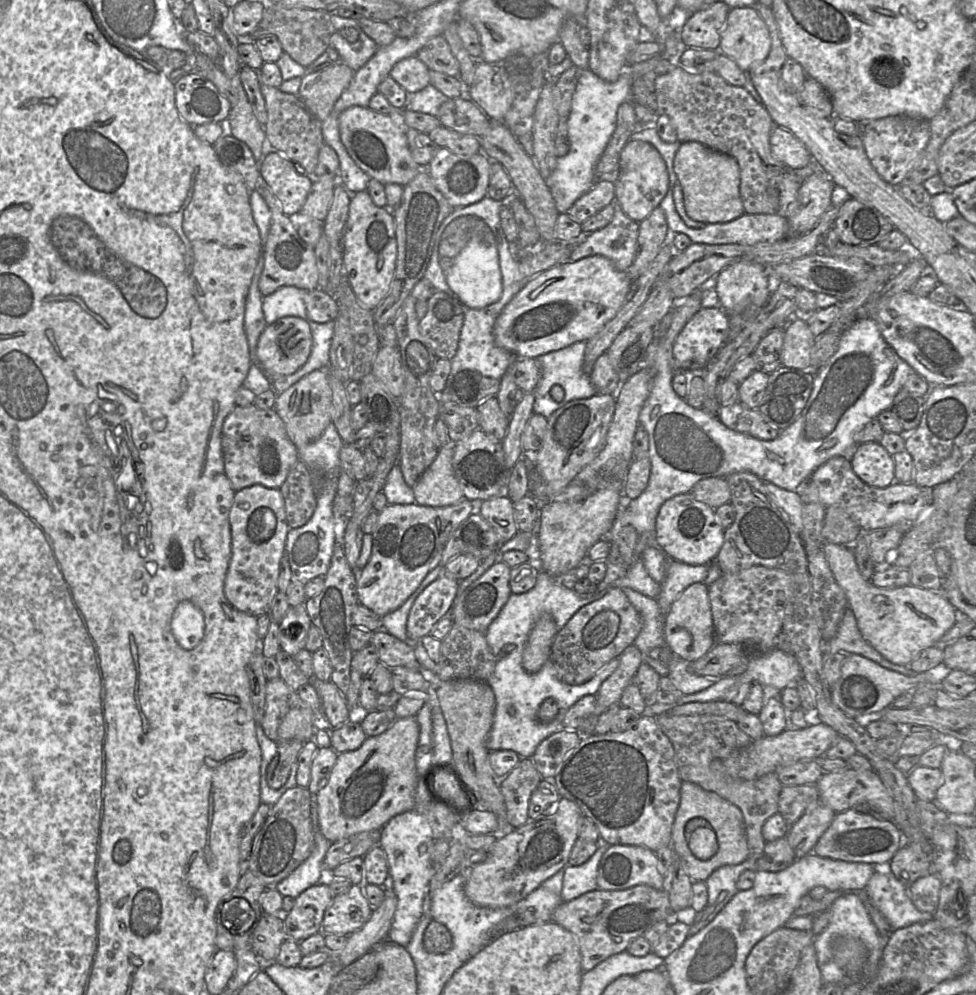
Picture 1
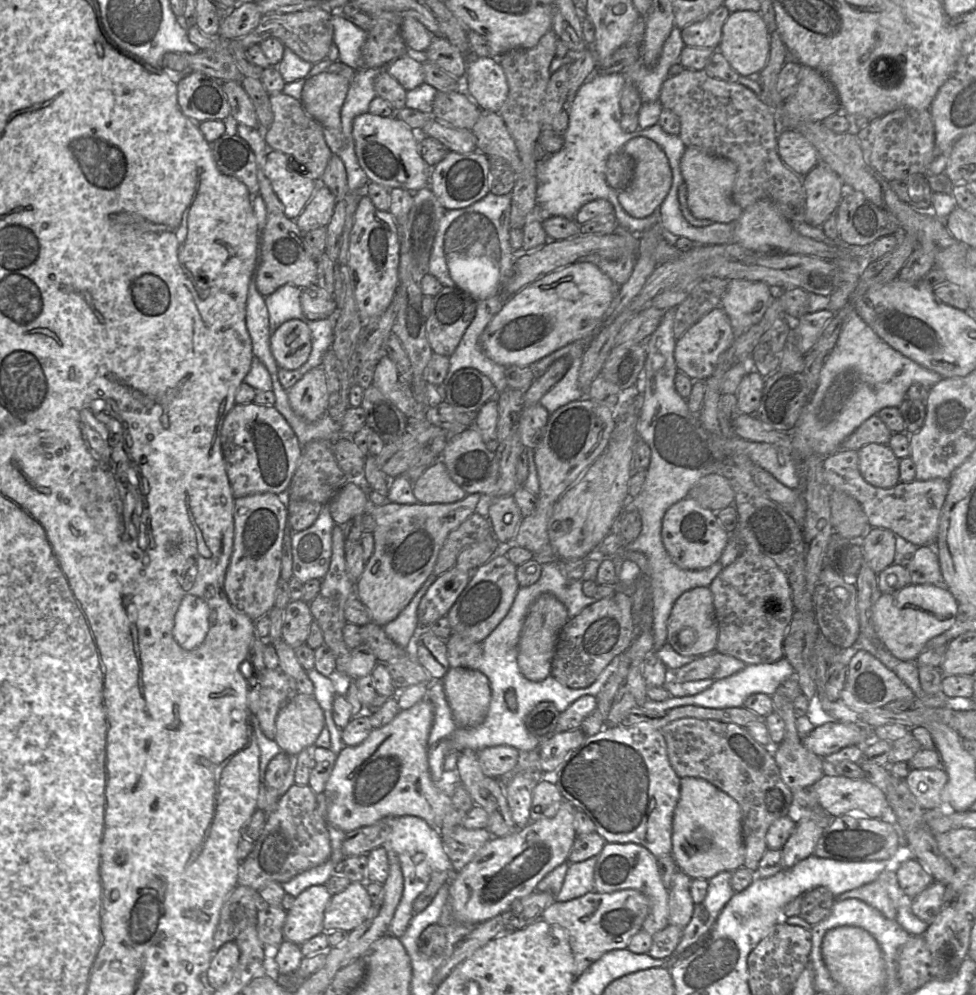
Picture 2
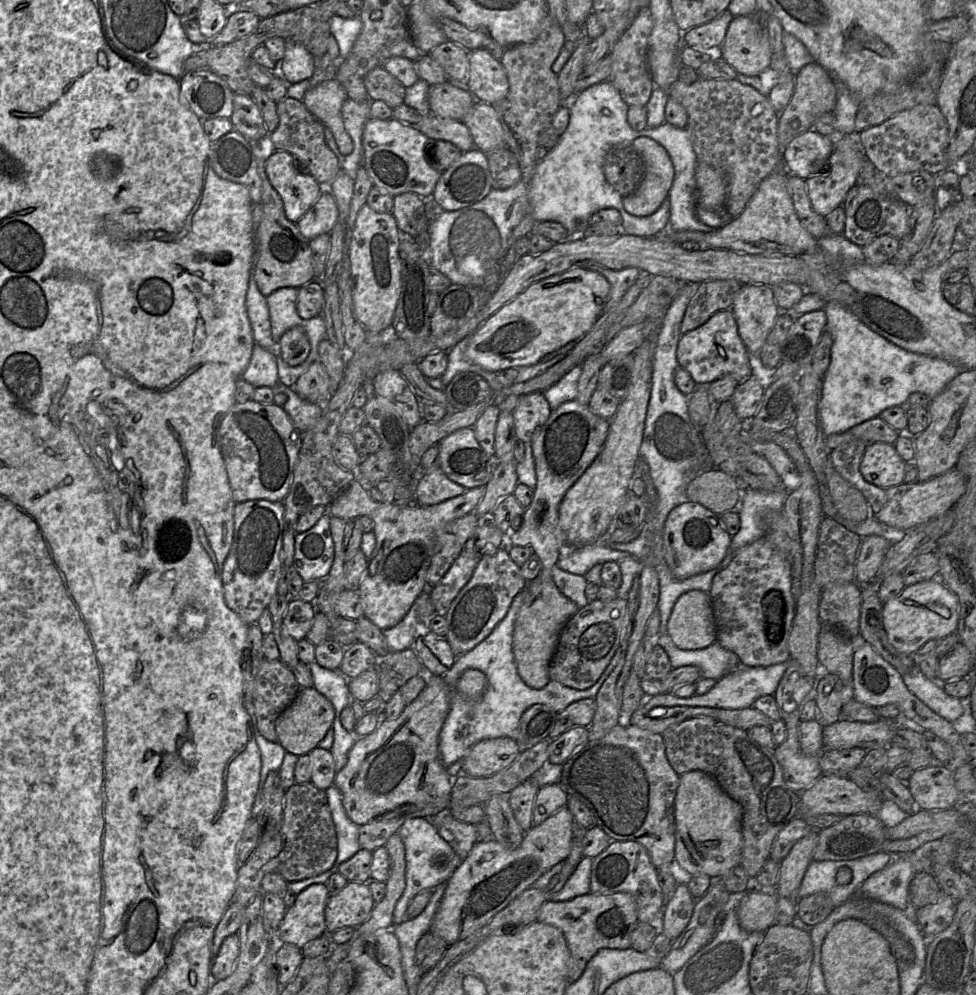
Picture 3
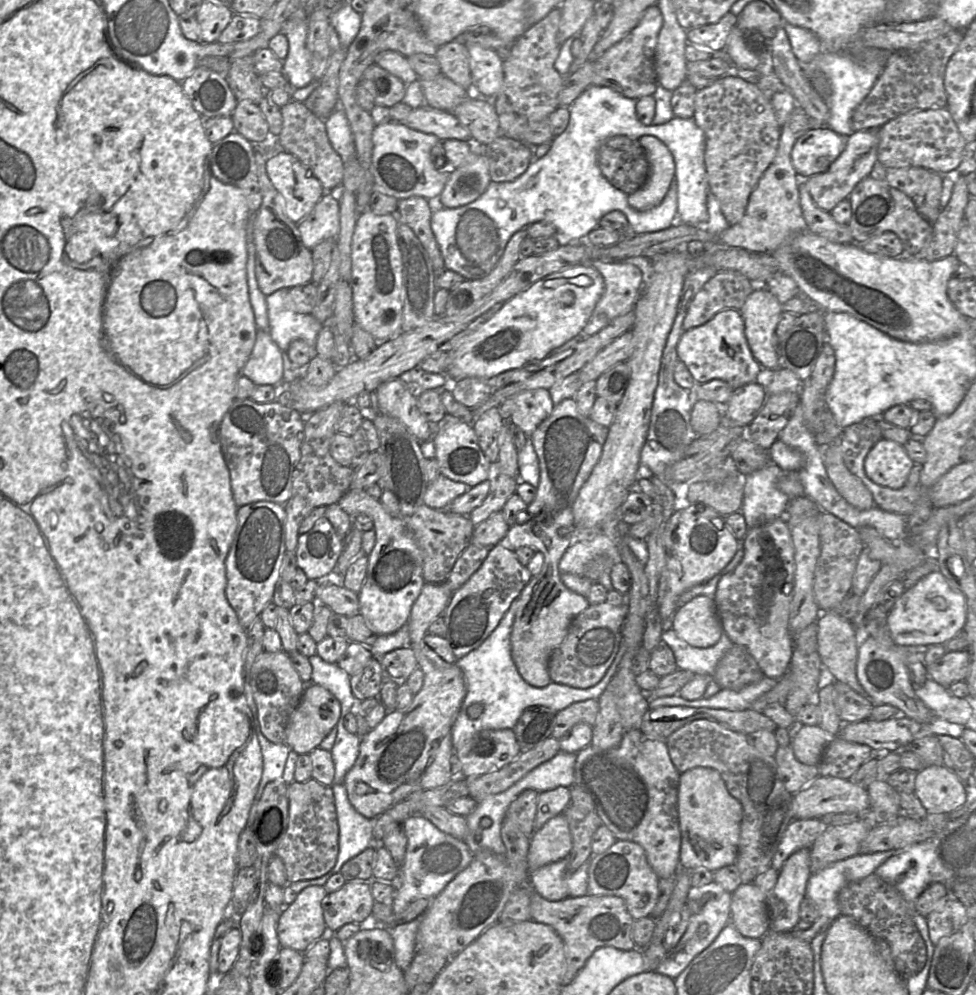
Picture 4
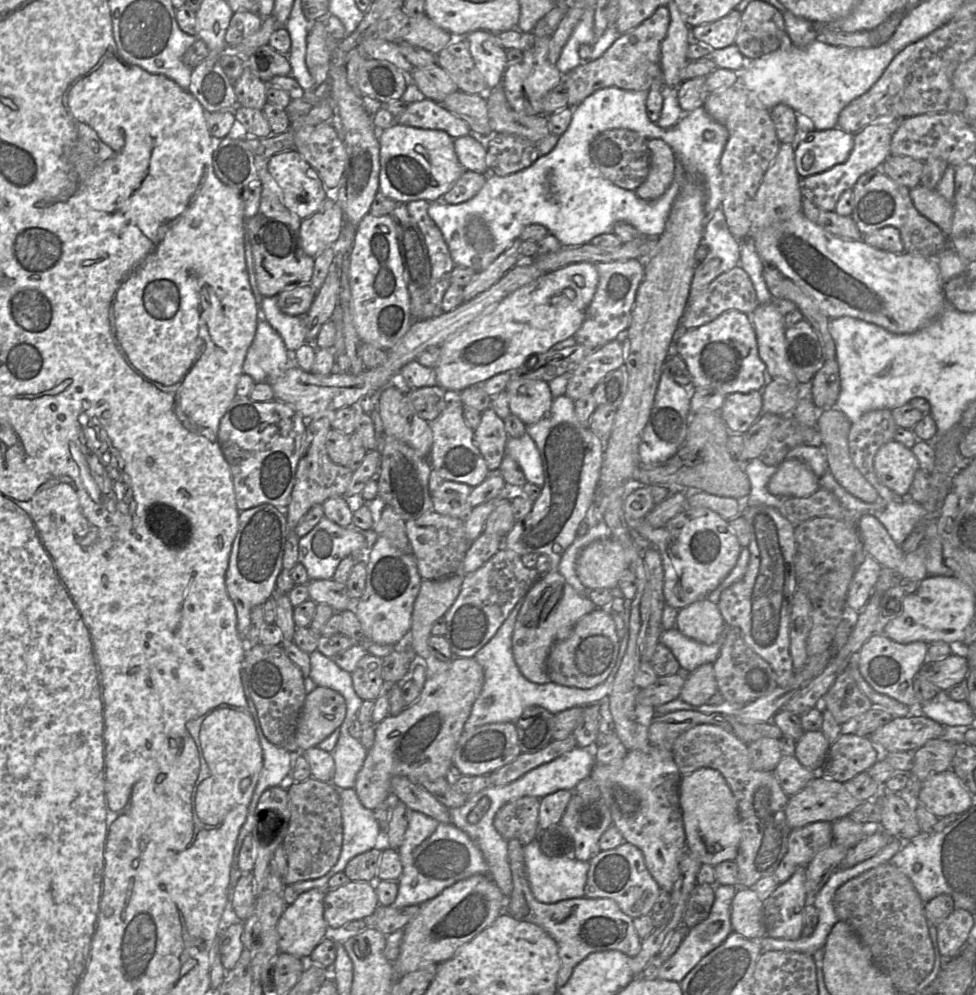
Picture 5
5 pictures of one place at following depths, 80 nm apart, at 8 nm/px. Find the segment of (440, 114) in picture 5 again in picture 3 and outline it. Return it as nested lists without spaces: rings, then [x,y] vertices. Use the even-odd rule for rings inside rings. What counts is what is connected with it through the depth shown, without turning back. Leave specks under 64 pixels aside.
[[[432,113],[412,125],[431,140],[446,140],[457,146],[462,152],[474,148],[474,140],[469,129],[462,121],[440,118]]]

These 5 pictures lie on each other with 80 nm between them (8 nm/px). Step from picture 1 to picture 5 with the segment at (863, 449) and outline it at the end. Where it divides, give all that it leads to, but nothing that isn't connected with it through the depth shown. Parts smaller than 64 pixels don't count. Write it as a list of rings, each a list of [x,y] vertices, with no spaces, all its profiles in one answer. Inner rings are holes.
[[[894,440],[879,448],[873,467],[879,482],[899,497],[908,497],[914,475],[920,469],[912,450]]]

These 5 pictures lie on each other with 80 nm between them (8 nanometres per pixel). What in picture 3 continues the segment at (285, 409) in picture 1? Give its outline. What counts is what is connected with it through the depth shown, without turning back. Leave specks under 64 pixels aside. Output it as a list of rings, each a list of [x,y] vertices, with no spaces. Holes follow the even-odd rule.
[[[314,361],[294,385],[295,392],[313,404],[325,404],[330,399],[330,378],[322,363]]]

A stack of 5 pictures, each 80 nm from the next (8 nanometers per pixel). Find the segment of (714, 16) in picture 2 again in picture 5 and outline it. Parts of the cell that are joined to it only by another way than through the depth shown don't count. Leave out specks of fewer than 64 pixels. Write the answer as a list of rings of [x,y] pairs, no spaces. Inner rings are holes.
[[[732,10],[715,22],[690,27],[690,32],[697,43],[708,44],[714,49],[725,48],[735,42],[741,15],[738,10]]]

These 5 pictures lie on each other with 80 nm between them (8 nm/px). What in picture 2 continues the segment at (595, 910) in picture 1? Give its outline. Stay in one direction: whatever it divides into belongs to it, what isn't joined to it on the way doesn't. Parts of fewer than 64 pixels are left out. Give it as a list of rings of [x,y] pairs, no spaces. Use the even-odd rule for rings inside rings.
[[[623,889],[611,893],[589,892],[566,902],[554,901],[541,919],[567,932],[574,956],[574,975],[578,978],[605,953],[627,948],[631,938],[642,930],[650,910],[650,901],[643,893]]]

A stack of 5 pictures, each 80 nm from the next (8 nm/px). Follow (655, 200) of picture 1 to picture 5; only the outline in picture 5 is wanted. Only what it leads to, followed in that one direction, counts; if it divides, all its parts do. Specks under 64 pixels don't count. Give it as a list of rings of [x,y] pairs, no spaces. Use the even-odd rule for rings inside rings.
[[[648,139],[650,171],[646,180],[635,190],[643,200],[655,200],[662,196],[674,179],[675,154],[661,139]]]

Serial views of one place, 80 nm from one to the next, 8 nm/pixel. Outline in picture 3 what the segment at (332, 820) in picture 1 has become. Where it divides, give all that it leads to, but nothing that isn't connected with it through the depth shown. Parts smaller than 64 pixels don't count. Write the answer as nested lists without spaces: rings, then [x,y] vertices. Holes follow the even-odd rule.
[[[427,675],[426,686],[395,719],[383,720],[371,734],[358,737],[345,767],[336,773],[334,785],[341,791],[344,809],[358,826],[405,804],[425,803],[451,796],[450,775],[439,754],[439,736],[450,711],[451,689],[442,676]]]

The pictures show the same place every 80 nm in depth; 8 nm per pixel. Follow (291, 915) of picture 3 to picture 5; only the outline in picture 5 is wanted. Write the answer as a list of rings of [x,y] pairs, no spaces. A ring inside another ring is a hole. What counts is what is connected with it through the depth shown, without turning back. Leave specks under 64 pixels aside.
[[[310,889],[300,894],[294,903],[286,906],[277,925],[280,952],[308,960],[315,947],[325,937],[333,934],[324,918],[325,896],[325,889]]]

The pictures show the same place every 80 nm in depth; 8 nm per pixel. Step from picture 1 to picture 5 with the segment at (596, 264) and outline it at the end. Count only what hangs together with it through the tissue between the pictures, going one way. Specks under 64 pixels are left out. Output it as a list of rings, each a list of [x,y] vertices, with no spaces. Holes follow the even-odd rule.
[[[579,262],[544,273],[530,284],[518,288],[440,346],[440,357],[434,368],[438,385],[449,394],[457,394],[465,388],[488,380],[499,373],[520,371],[530,356],[545,353],[556,343],[575,335],[585,319],[587,308],[594,297],[598,282],[599,274],[595,264]],[[576,275],[584,278],[582,287],[574,282]],[[568,288],[575,292],[575,298],[568,305],[553,305],[554,295]]]

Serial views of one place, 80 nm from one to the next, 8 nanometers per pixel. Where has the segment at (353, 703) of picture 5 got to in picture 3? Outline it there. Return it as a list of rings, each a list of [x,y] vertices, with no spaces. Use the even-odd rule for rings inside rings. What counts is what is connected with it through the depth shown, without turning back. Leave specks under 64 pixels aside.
[[[316,661],[308,666],[313,679],[313,687],[331,701],[335,715],[340,717],[342,710],[349,706],[352,700],[348,688],[349,680],[339,671],[323,668]]]

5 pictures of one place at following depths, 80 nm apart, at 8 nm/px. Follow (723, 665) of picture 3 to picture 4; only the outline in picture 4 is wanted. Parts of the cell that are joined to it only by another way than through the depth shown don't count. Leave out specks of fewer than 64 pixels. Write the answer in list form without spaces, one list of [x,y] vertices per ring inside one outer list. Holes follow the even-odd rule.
[[[674,630],[663,631],[661,640],[672,650],[677,667],[694,675],[713,676],[717,664],[733,646],[729,637],[723,633],[719,641],[711,647],[697,648],[680,639]]]

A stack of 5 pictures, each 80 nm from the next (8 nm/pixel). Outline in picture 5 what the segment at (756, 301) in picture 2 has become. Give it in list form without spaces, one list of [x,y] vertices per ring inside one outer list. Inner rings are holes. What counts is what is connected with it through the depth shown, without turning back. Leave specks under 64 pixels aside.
[[[773,300],[767,304],[758,305],[757,308],[750,313],[749,317],[755,330],[759,357],[766,365],[770,378],[785,381],[792,385],[799,385],[786,355],[786,328],[783,315],[778,310],[775,301]]]

